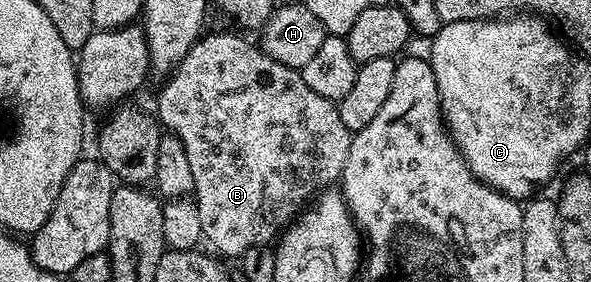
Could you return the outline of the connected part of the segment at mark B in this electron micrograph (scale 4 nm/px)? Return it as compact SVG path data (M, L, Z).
M204 33L199 41L193 44L193 48L189 48L189 52L160 85L164 86L159 90L159 110L157 109L158 121L181 140L185 148L185 156L189 156L189 168L193 171L193 184L195 185L193 201L201 216L203 238L206 241L211 241L220 250L218 253L224 259L231 258L231 260L238 259L239 255L254 246L266 246L274 243L280 237L281 231L295 221L300 211L320 191L324 188L334 187L342 179L345 160L349 156L353 137L353 131L345 128L336 103L325 100L325 96L317 96L317 92L313 92L313 88L309 88L309 84L305 84L300 71L289 68L285 64L277 64L277 60L270 58L256 43L254 46L253 43L246 42L242 38L244 35L239 34Z

